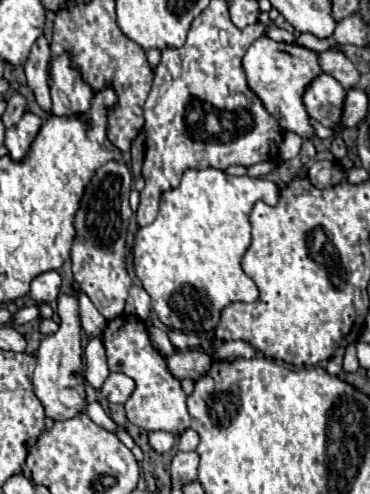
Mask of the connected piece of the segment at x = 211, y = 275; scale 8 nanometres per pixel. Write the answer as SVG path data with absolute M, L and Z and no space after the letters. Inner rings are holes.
M187 169L181 177L181 183L175 189L169 189L161 195L159 213L153 223L141 227L135 235L133 245L133 267L135 275L143 283L143 289L151 297L151 307L157 317L169 329L193 331L193 333L211 333L217 325L219 311L233 303L245 301L253 303L259 297L257 285L241 269L241 257L251 243L251 223L249 213L257 201L275 205L279 197L277 185L265 179L255 177L231 177L221 169Z

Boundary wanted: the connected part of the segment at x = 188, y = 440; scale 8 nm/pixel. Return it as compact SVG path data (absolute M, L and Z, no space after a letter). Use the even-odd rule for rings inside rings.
M187 429L181 437L179 437L179 451L195 451L199 445L199 437L193 429Z

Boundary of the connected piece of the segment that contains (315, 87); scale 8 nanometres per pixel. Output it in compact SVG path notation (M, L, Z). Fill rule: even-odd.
M321 73L307 87L307 91L303 95L303 103L305 103L311 119L337 131L341 125L345 95L347 95L347 91L339 81L335 81L327 73Z

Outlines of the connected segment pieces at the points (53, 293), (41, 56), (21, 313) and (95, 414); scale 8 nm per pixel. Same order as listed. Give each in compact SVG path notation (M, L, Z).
M47 271L37 275L31 281L31 297L37 303L53 303L59 295L59 287L61 287L61 277L57 271Z
M41 35L31 53L29 59L25 63L25 75L27 75L27 83L29 87L35 91L37 103L51 113L51 97L49 97L49 85L47 85L47 71L49 71L49 61L51 61L51 51L49 51L49 43L47 39Z
M33 305L30 307L26 307L23 309L18 310L15 314L14 323L18 325L25 324L36 317L39 317L39 307L38 305Z
M95 401L95 403L89 403L87 405L87 409L85 409L85 413L89 415L89 419L91 421L95 421L97 425L101 425L101 427L105 427L105 429L109 429L109 431L115 431L115 429L119 429L119 425L103 411L103 407Z

